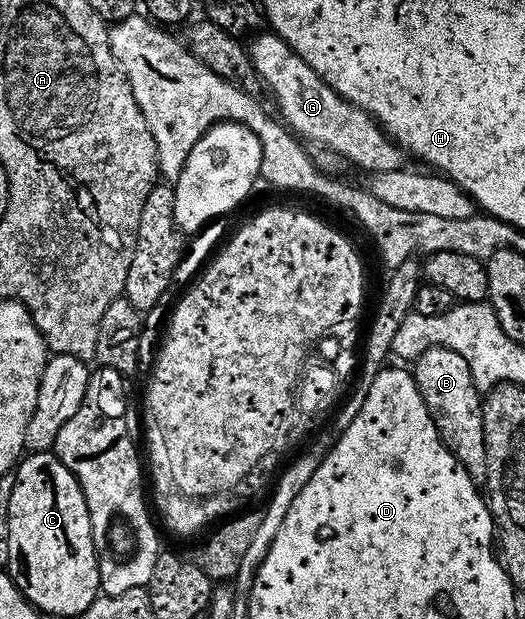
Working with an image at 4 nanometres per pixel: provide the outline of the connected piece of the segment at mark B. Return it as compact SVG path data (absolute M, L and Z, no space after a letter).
M432 348L427 350L415 362L412 369L413 379L417 381L417 389L421 392L427 410L432 410L441 425L440 434L445 435L443 443L467 470L469 477L479 486L489 478L487 470L487 442L483 426L483 393L475 386L475 378L471 374L471 366L467 366L467 358L455 354L455 350Z

